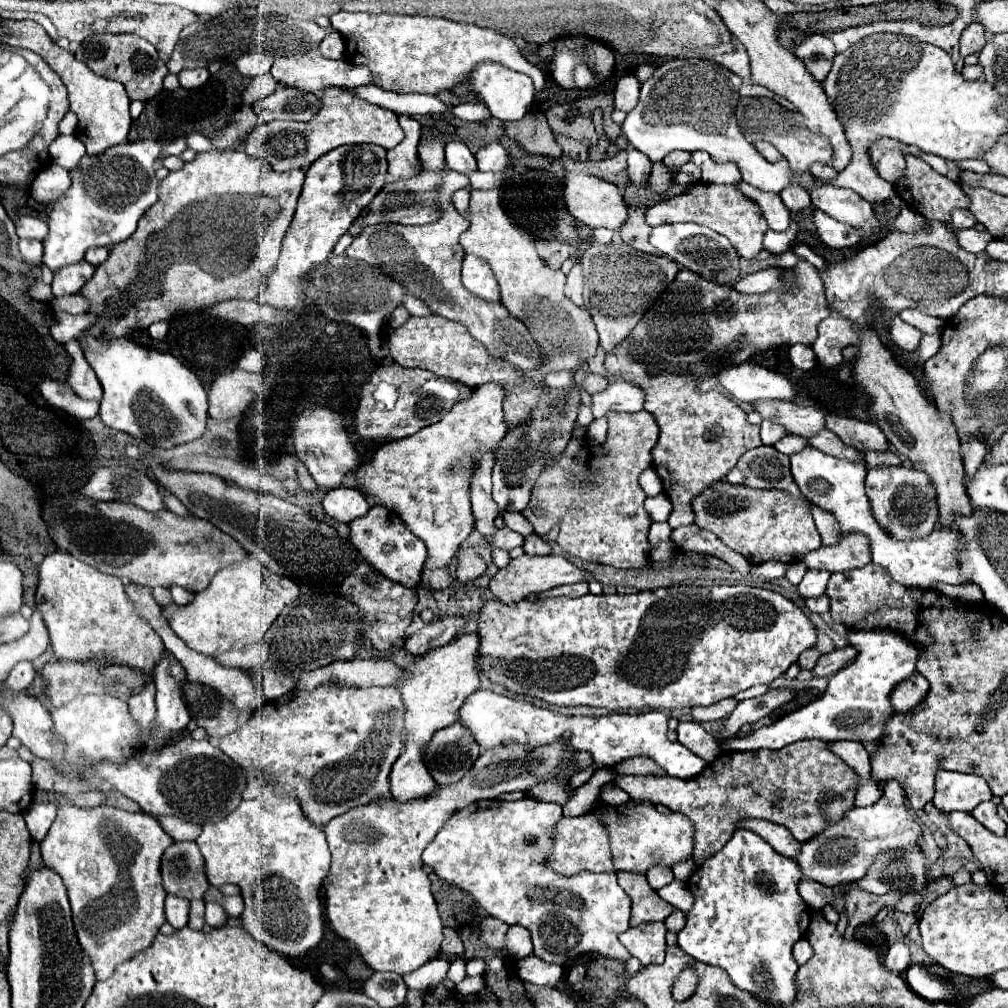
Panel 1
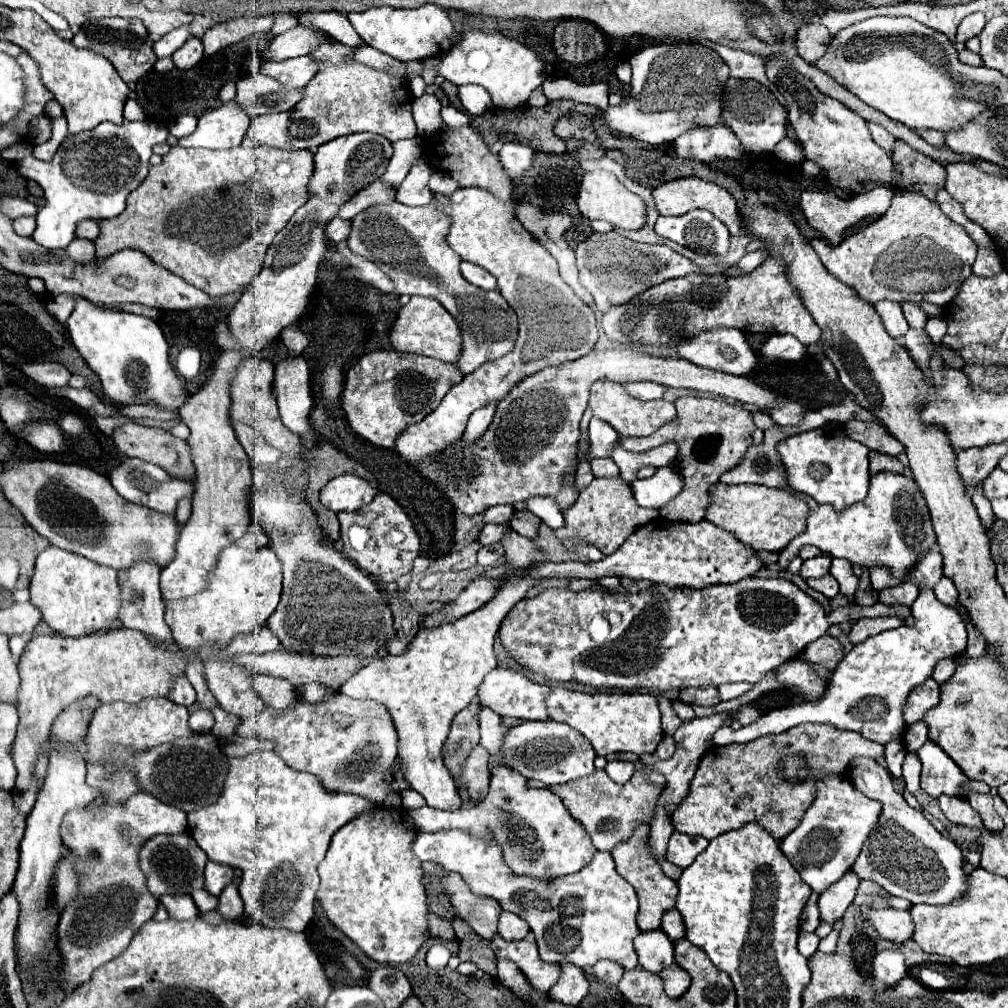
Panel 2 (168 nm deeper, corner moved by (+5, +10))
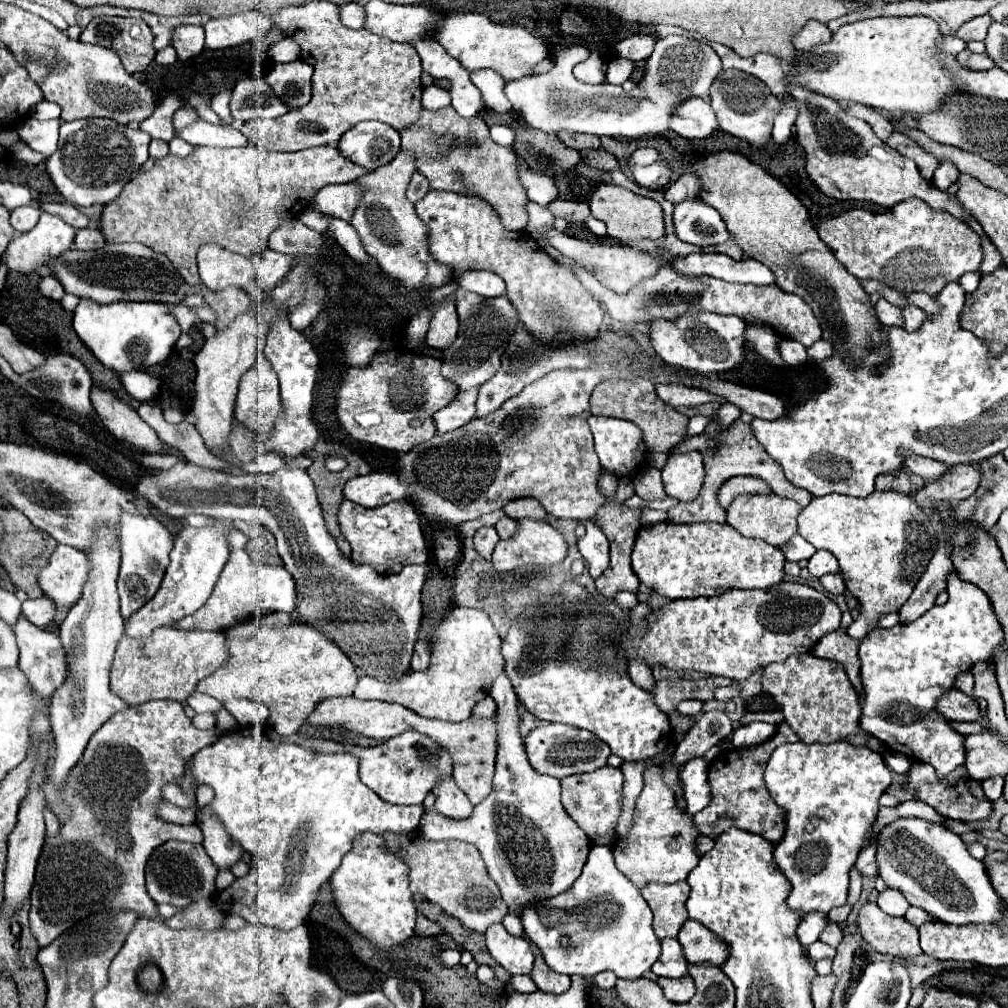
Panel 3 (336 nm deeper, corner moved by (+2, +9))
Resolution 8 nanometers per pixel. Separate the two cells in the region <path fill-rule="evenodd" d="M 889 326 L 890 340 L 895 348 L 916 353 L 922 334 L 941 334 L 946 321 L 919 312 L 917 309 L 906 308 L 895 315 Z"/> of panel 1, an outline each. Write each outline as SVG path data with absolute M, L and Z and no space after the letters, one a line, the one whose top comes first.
M906 308L905 311L899 313L898 316L910 326L914 326L917 330L920 330L923 335L941 334L946 324L946 321L942 319L923 314L923 312L912 308Z
M898 315L893 316L892 319L888 332L895 348L898 347L906 352L916 353L922 338L922 332L914 326L910 326L907 322L904 322Z

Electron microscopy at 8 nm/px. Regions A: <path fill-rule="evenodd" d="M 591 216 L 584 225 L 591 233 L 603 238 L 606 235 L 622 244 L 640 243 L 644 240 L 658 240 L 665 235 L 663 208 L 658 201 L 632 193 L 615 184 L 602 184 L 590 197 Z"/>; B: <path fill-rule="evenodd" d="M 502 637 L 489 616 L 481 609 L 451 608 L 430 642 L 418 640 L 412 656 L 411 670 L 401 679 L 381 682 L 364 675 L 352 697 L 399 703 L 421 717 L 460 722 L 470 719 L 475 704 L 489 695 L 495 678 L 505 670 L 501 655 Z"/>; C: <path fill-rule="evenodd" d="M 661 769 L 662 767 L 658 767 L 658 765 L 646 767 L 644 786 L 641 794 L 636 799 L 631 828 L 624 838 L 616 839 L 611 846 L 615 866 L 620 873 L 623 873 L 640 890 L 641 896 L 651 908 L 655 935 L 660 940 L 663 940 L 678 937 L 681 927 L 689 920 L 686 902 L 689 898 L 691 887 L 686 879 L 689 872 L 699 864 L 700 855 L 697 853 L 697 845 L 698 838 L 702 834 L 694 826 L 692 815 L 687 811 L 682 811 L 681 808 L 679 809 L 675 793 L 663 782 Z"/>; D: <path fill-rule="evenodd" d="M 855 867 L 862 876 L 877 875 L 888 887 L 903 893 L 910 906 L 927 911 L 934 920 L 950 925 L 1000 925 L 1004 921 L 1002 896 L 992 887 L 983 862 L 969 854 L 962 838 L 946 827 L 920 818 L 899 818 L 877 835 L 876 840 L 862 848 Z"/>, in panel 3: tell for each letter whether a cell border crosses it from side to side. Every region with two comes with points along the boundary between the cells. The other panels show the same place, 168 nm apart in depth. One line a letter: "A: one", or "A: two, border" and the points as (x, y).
A: two, border (591, 216), (598, 218), (604, 224), (607, 234)
B: two, border (429, 642), (430, 657), (428, 667), (424, 670), (412, 671)
C: two, border (685, 880), (678, 880), (673, 883), (651, 882), (639, 889)
D: two, border (876, 840), (875, 861), (878, 866), (879, 875)

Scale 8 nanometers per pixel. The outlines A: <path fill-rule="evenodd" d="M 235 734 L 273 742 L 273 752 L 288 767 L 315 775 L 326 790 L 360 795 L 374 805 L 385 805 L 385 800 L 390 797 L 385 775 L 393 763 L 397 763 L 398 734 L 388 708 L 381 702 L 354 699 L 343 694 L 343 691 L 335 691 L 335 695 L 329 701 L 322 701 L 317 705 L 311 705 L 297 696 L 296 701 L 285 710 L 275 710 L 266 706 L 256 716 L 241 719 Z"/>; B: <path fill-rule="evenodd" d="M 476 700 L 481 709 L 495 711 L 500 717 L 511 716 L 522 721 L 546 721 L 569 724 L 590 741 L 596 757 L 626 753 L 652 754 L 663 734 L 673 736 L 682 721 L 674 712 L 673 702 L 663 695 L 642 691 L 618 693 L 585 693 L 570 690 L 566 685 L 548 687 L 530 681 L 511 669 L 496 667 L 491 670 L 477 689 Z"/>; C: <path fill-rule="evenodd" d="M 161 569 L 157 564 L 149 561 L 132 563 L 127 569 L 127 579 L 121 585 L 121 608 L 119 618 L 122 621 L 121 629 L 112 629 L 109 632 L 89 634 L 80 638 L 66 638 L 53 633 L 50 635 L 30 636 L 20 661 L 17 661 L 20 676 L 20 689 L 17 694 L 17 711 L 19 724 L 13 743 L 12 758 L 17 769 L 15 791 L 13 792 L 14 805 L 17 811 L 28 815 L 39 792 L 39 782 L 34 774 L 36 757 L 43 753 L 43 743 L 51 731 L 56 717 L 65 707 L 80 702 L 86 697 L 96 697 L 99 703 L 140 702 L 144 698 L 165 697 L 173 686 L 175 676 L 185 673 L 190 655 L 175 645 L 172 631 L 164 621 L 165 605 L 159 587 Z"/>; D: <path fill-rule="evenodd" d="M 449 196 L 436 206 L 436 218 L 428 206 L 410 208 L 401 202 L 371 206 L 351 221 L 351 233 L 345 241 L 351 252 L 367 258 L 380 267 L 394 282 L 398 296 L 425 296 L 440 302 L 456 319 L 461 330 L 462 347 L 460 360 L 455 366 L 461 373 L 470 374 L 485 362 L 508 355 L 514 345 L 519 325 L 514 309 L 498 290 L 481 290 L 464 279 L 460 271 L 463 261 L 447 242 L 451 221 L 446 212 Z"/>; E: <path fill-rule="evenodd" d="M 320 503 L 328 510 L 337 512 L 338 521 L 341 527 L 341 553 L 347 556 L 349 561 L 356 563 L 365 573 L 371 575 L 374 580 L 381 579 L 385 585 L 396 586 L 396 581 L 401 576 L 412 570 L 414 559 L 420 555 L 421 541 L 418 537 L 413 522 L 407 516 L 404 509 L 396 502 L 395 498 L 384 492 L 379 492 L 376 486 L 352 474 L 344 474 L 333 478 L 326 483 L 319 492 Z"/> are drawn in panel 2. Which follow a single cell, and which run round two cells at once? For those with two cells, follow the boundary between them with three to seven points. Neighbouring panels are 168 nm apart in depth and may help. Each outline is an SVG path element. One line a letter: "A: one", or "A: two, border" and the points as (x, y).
A: one
B: two, border (657, 695), (660, 724), (663, 733)
C: two, border (122, 627), (137, 629), (145, 637), (162, 647), (167, 648), (172, 644), (174, 645)
D: one
E: two, border (379, 492), (366, 505), (353, 511), (340, 511), (337, 513)

